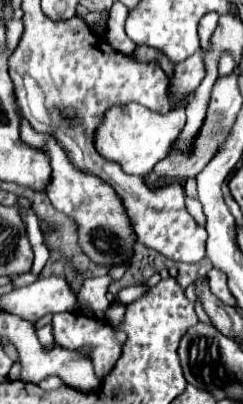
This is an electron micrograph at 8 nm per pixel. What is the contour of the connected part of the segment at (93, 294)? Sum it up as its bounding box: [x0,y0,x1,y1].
[77,276,111,318]

